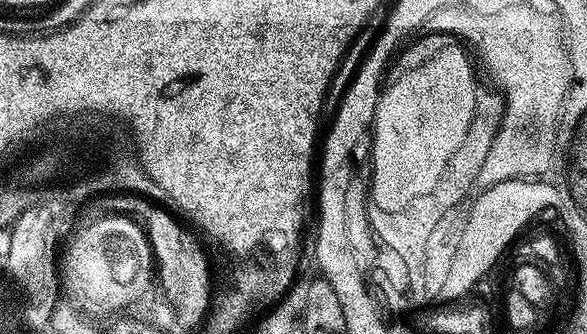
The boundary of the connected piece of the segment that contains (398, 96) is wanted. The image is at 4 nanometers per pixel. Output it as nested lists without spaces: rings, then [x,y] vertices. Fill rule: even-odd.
[[[451,32],[426,33],[417,36],[408,47],[387,70],[386,84],[376,100],[376,116],[370,130],[370,184],[376,188],[376,201],[380,201],[384,209],[388,209],[388,205],[404,205],[404,201],[416,197],[416,193],[428,193],[436,173],[444,177],[444,169],[462,167],[462,163],[470,163],[470,157],[486,157],[492,141],[488,135],[472,137],[472,120],[476,117],[476,77],[472,74],[469,50],[460,37]]]

